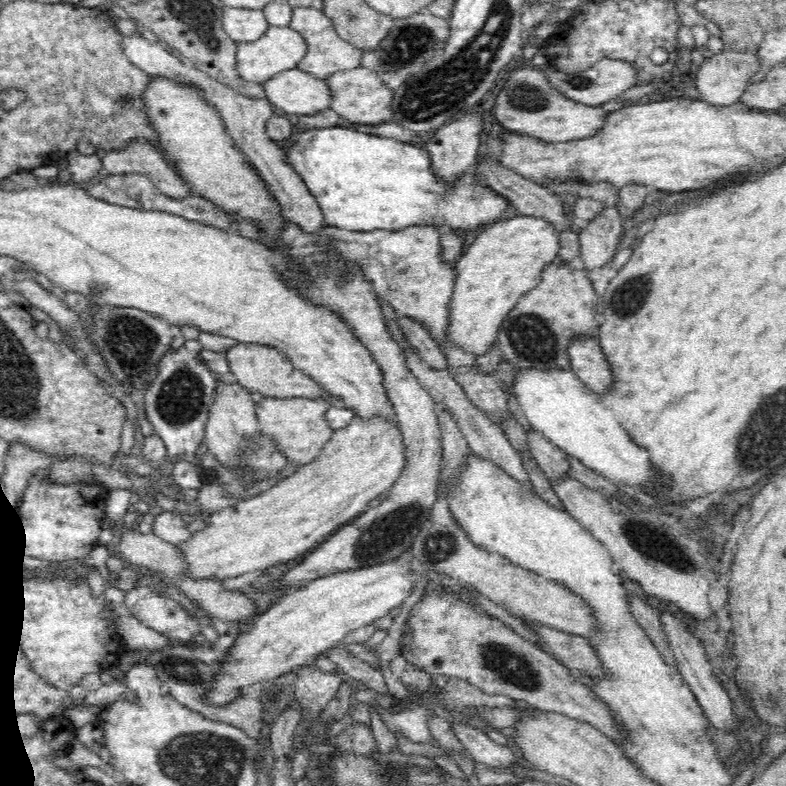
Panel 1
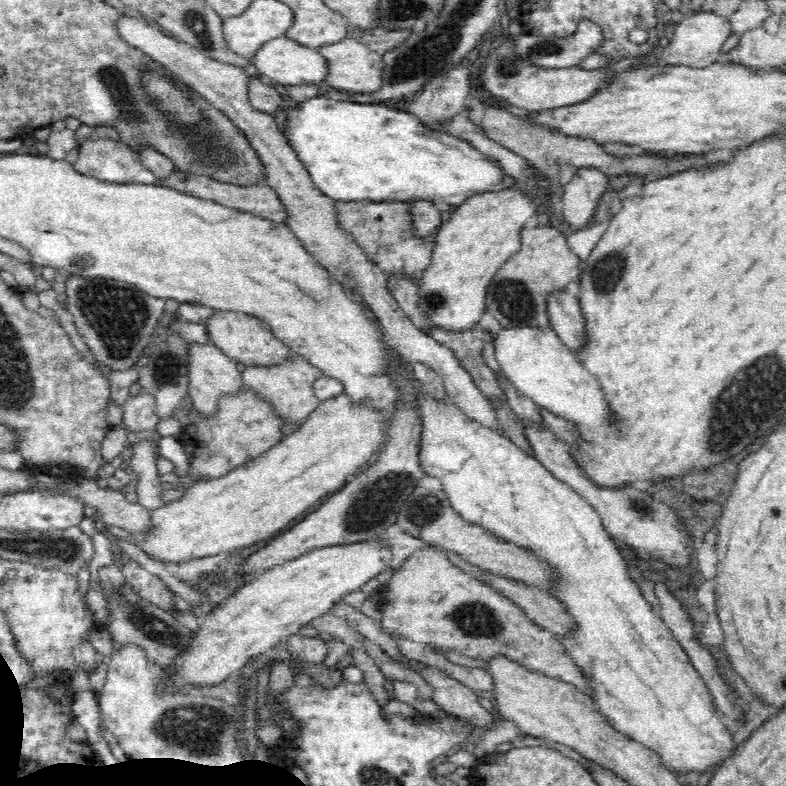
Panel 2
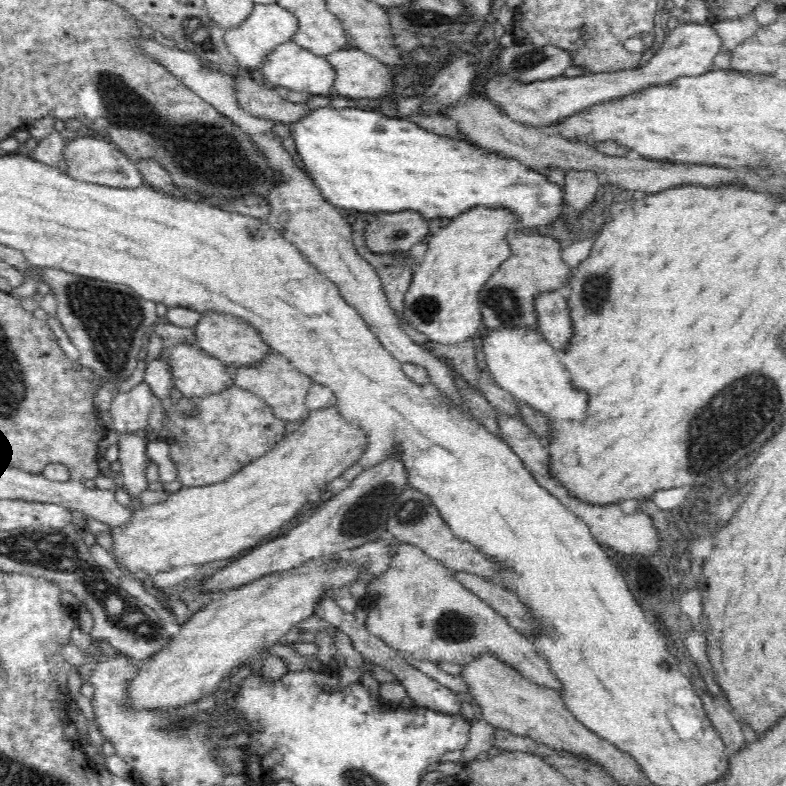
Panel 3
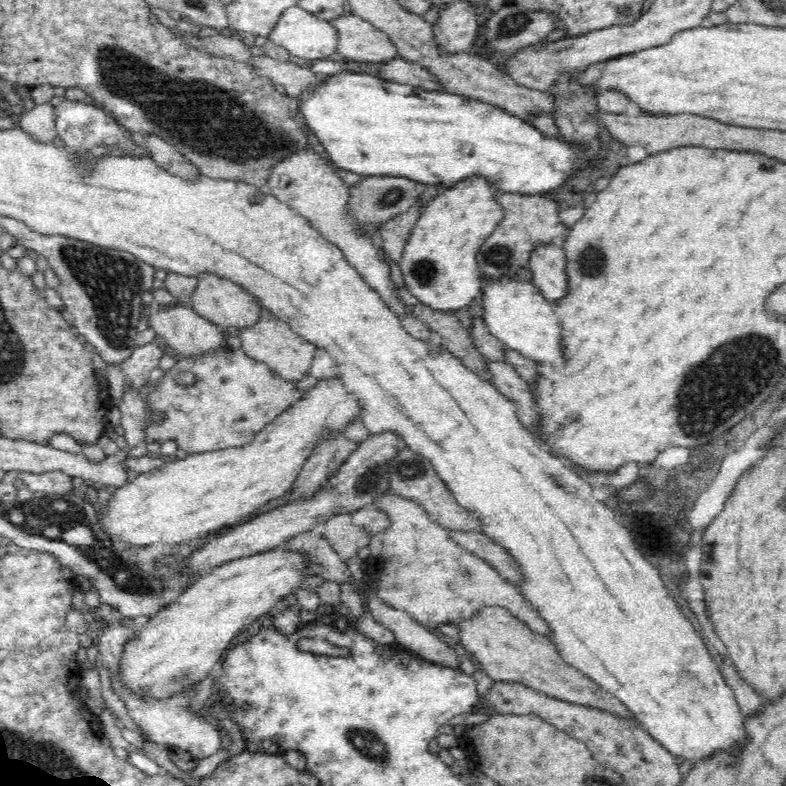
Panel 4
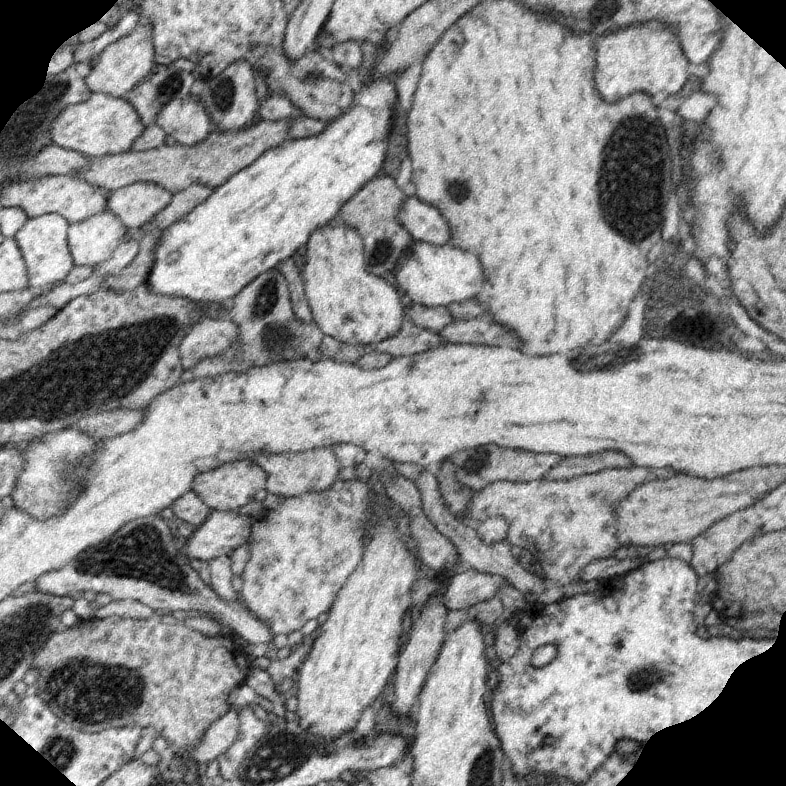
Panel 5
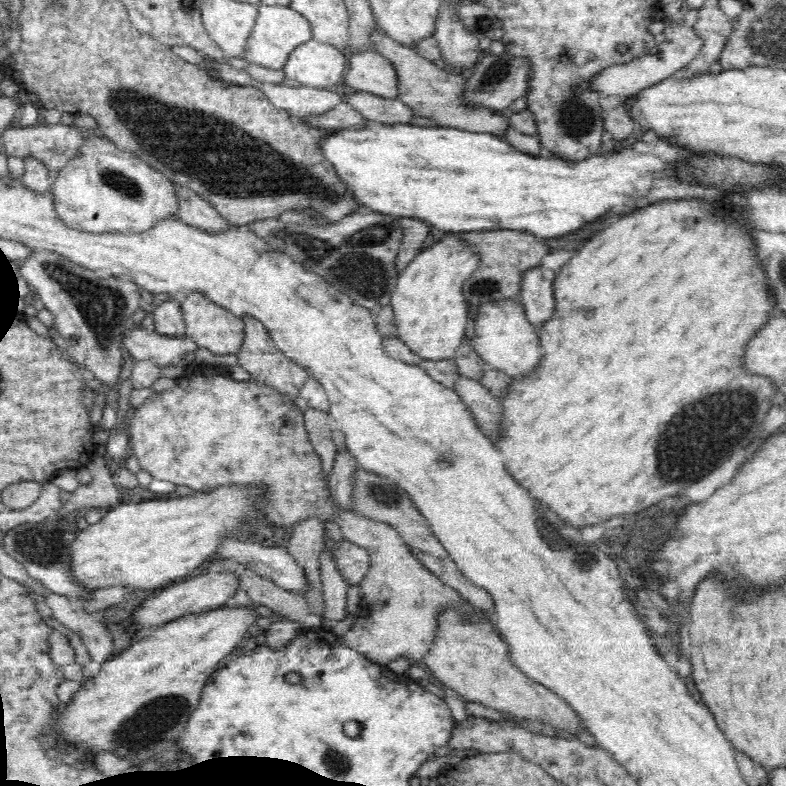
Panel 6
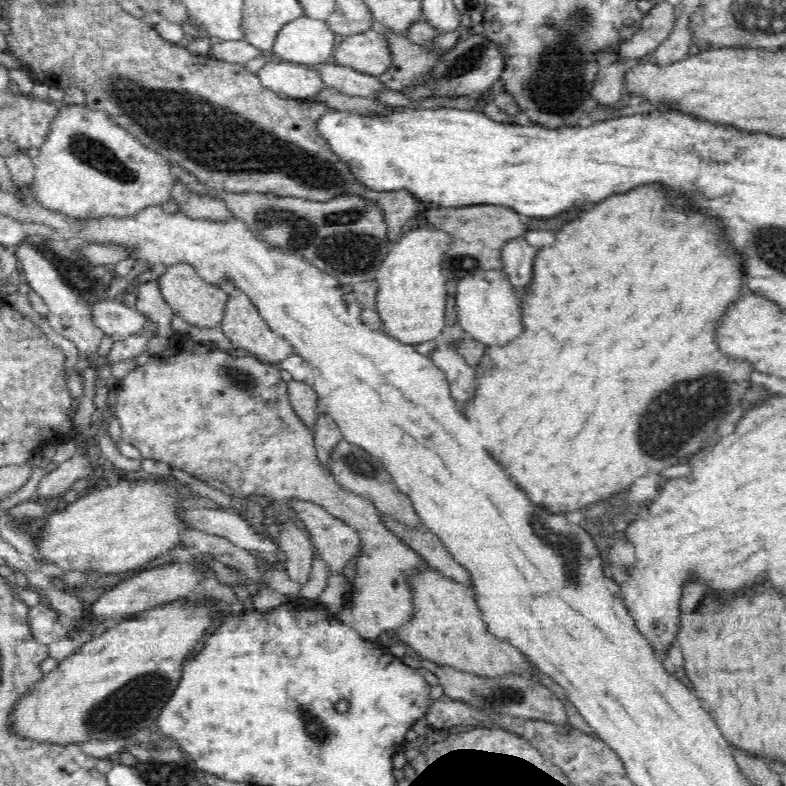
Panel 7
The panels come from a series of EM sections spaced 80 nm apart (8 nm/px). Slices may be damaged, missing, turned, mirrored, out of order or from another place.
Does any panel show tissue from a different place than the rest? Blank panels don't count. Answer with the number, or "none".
none

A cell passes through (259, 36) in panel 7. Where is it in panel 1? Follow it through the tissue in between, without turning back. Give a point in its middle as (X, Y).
(281, 49)

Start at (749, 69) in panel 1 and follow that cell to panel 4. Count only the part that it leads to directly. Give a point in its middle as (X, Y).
(680, 6)

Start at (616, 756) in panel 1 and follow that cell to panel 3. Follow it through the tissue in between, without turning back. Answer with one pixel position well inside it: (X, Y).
(504, 697)

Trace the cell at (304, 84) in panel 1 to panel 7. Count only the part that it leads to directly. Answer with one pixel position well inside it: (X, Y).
(307, 41)

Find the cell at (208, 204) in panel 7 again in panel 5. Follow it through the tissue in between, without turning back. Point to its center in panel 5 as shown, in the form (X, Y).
(109, 424)

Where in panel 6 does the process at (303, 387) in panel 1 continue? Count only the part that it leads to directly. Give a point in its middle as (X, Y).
(211, 326)

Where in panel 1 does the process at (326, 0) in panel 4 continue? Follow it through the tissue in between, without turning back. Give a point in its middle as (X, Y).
(326, 54)

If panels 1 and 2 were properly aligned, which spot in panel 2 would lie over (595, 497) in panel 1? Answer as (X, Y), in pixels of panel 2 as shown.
(585, 462)

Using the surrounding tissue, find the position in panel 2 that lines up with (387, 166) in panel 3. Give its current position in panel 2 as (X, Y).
(391, 159)

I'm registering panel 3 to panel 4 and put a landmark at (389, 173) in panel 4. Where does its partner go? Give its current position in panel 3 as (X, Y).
(389, 210)

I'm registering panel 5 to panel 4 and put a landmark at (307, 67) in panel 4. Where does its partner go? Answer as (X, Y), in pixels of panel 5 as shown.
(119, 263)

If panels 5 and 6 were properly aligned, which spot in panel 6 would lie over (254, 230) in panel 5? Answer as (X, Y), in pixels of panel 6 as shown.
(423, 181)

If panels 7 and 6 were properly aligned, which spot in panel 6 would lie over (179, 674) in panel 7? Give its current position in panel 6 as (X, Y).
(192, 695)

